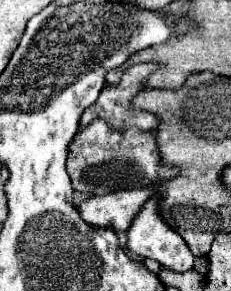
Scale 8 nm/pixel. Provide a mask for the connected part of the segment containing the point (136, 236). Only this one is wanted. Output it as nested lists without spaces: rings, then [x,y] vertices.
[[[154,197],[148,199],[148,203],[144,203],[140,217],[136,217],[132,223],[132,229],[128,229],[128,249],[132,253],[136,253],[138,257],[154,259],[154,261],[162,263],[166,269],[172,269],[178,273],[184,273],[194,267],[192,251],[188,249],[186,241],[164,223],[164,219],[160,217],[160,211],[158,211],[158,199],[154,199]]]

